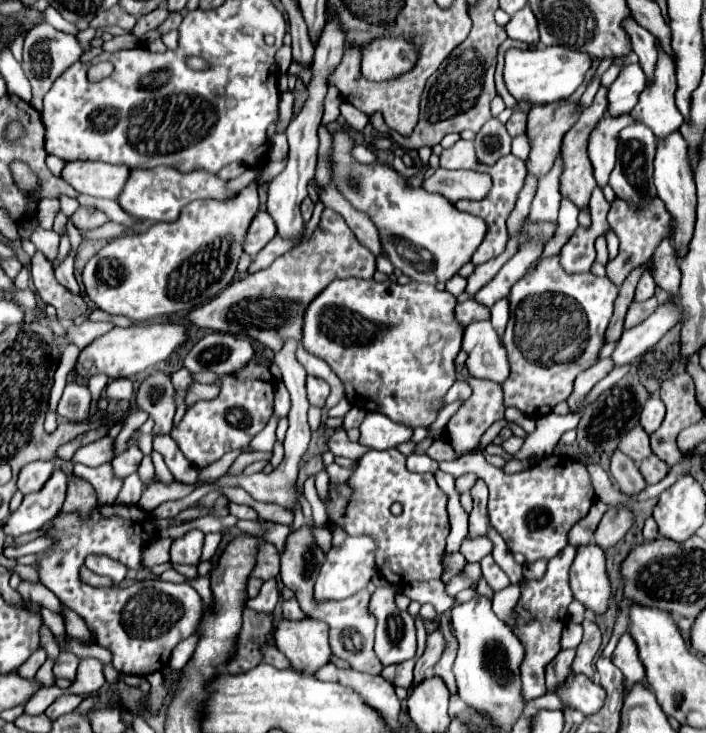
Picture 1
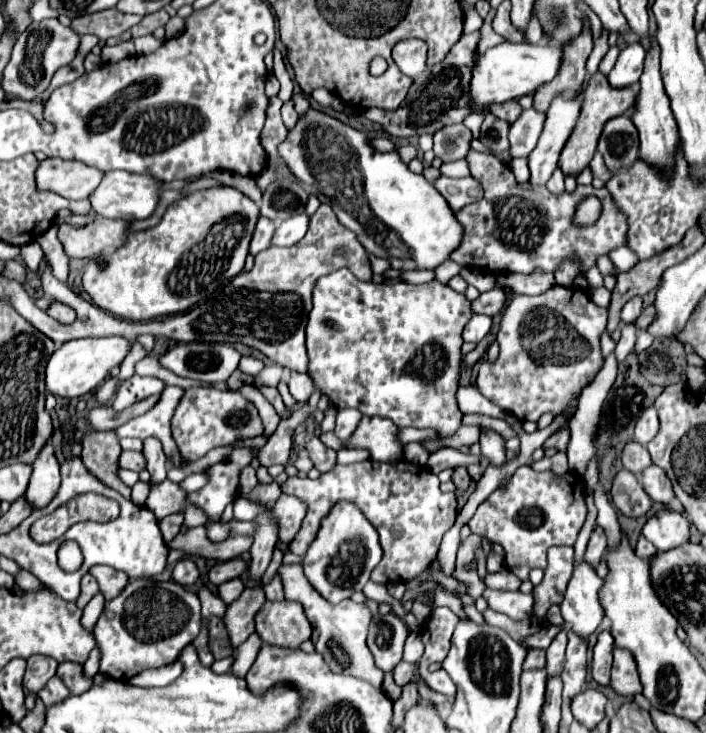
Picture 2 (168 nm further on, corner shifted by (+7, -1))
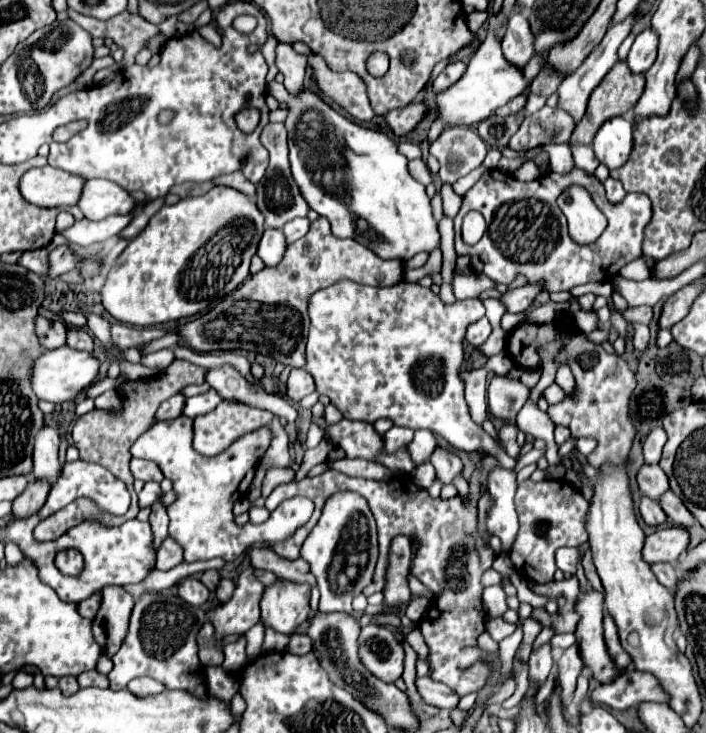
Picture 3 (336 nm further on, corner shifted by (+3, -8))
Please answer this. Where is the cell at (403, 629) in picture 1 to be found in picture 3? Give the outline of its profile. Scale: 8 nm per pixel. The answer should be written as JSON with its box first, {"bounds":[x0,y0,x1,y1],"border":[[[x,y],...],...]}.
{"bounds":[359,623,403,683],"border":[[[371,623],[361,629],[359,637],[359,653],[361,661],[367,665],[367,669],[387,681],[395,683],[403,673],[403,647],[391,633],[391,629]]]}

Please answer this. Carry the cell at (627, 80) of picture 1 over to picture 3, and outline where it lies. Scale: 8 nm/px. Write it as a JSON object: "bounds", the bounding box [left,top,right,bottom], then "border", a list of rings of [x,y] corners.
{"bounds":[627,29,657,75],"border":[[[645,29],[637,35],[635,43],[631,45],[631,51],[627,55],[627,67],[633,75],[645,75],[649,71],[649,65],[653,65],[657,57],[657,35],[651,29]]]}

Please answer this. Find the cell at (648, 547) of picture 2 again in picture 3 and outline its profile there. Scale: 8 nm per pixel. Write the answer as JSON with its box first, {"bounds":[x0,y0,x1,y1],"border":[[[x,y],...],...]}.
{"bounds":[651,563,677,589],"border":[[[651,563],[651,569],[653,573],[657,575],[659,583],[665,585],[667,589],[675,589],[677,587],[677,575],[675,575],[675,569],[669,565],[669,563]]]}

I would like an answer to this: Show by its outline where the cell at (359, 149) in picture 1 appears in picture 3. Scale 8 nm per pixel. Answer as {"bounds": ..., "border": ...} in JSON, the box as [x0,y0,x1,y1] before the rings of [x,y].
{"bounds":[398,141,421,161],"border":[[[401,141],[398,145],[398,150],[401,154],[406,156],[409,161],[421,157],[419,146],[408,141]]]}

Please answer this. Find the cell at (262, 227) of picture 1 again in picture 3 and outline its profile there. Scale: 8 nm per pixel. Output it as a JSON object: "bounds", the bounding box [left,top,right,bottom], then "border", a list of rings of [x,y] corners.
{"bounds":[257,229,287,267],"border":[[[265,229],[263,237],[259,241],[257,255],[263,259],[265,265],[273,267],[281,261],[285,249],[287,249],[287,243],[285,243],[285,237],[283,237],[283,231],[281,229]]]}

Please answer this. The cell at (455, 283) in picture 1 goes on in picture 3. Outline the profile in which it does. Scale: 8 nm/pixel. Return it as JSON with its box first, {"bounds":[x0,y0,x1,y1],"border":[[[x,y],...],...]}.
{"bounds":[453,275,495,299],"border":[[[455,275],[453,277],[453,291],[457,299],[467,299],[467,297],[479,297],[481,291],[493,289],[495,283],[489,281],[487,277],[481,275]]]}

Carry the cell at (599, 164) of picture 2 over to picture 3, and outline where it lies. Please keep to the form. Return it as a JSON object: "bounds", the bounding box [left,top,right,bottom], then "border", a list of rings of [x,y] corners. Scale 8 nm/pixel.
{"bounds":[603,177,627,203],"border":[[[609,177],[603,185],[605,185],[605,191],[607,191],[607,199],[611,203],[619,203],[627,195],[625,189],[623,189],[623,185],[617,179],[613,179],[613,177]]]}

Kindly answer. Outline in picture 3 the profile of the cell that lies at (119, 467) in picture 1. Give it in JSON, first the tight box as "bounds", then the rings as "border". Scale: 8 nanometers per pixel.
{"bounds":[131,459,163,483],"border":[[[131,459],[131,473],[135,479],[141,479],[141,481],[157,481],[157,483],[163,481],[163,473],[153,461]]]}

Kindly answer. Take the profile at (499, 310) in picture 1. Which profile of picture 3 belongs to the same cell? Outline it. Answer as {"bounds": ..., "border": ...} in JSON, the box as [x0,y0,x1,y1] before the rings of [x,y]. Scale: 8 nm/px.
{"bounds":[487,377,529,419],"border":[[[493,377],[487,387],[487,401],[493,417],[497,419],[515,419],[517,411],[523,407],[525,399],[529,397],[529,391],[519,389],[519,383],[511,383],[507,377]]]}

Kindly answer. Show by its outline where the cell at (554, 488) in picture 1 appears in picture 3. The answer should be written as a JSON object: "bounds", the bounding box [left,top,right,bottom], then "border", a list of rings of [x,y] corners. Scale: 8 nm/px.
{"bounds":[509,479,589,583],"border":[[[525,479],[523,483],[519,483],[515,507],[519,513],[521,527],[509,551],[509,557],[515,569],[519,571],[519,575],[527,577],[529,581],[547,583],[553,579],[553,573],[557,571],[555,549],[579,547],[581,543],[587,541],[589,533],[587,533],[585,521],[587,521],[589,503],[571,483],[563,479],[545,479],[539,483]]]}

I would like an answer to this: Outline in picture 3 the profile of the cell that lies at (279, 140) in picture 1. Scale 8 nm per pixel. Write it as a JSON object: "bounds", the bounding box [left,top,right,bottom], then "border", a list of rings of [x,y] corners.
{"bounds":[269,81,441,261],"border":[[[273,81],[269,83],[269,95],[289,107],[285,127],[289,131],[293,179],[309,207],[329,219],[337,237],[355,239],[375,255],[399,261],[441,247],[431,197],[425,193],[425,185],[411,177],[407,157],[397,151],[395,141],[381,131],[355,125],[311,91],[293,97],[281,83]]]}

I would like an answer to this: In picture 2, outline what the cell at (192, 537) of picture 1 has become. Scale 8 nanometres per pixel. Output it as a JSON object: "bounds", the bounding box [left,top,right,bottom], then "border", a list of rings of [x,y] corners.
{"bounds":[173,558,199,588],"border":[[[185,558],[185,560],[179,560],[173,568],[173,580],[185,588],[193,586],[197,580],[199,580],[199,570],[195,566],[195,562],[191,558]]]}

